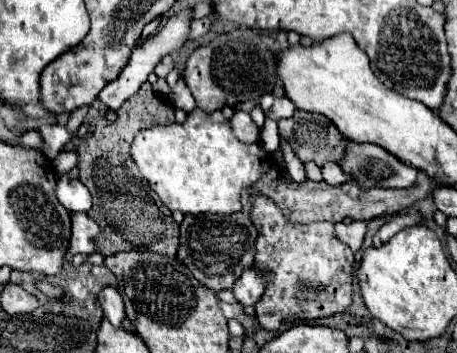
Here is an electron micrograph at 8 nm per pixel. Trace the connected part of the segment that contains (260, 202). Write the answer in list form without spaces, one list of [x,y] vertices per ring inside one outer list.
[[[253,192],[251,220],[257,228],[255,268],[265,274],[265,292],[255,304],[257,324],[267,332],[293,320],[315,320],[345,312],[351,304],[353,252],[337,240],[331,222],[293,224],[263,194]]]

